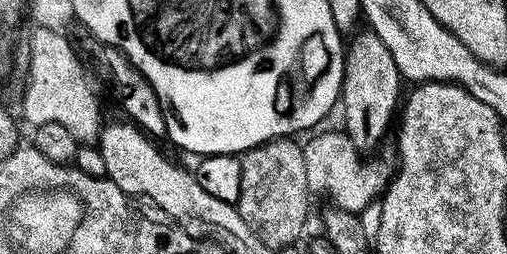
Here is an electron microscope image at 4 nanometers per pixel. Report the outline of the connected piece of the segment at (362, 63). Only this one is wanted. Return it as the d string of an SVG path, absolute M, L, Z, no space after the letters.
M362 29L348 39L345 51L345 75L341 81L339 102L342 107L345 105L343 130L349 134L350 140L360 152L373 152L382 145L381 137L388 132L392 122L394 125L395 115L403 98L401 85L403 79L399 68L395 68L395 59L391 56L391 52L387 52L383 40L379 40L379 36L375 36L373 30Z

